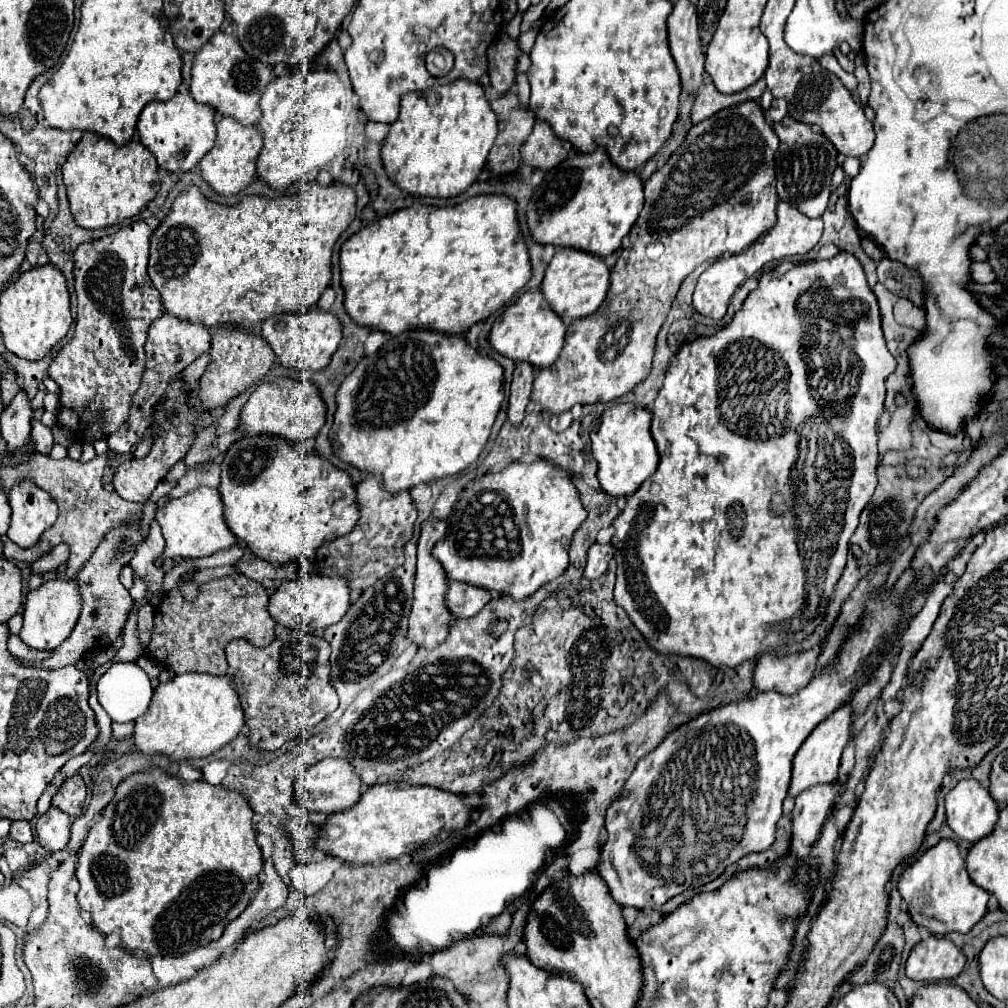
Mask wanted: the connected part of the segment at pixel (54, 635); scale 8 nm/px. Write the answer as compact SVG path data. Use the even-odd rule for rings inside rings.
M56 579L56 581L42 583L38 589L28 593L28 601L26 601L24 613L22 613L24 623L22 623L18 637L34 651L56 649L70 635L72 627L76 625L80 607L82 607L82 599L78 595L78 585L74 579L68 579L68 581Z

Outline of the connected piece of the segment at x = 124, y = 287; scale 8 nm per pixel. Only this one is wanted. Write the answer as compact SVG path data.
M136 221L108 237L76 247L74 277L78 317L74 337L58 351L48 369L60 387L60 409L56 421L80 441L92 423L100 423L104 435L120 429L130 415L130 403L142 383L146 365L144 343L148 327L162 315L160 293L150 285L146 273L152 229Z

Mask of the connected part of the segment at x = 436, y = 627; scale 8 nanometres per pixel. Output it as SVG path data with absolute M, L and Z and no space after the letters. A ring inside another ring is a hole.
M428 517L422 525L422 533L418 539L418 571L416 571L416 583L414 583L414 603L412 603L412 613L410 613L408 637L426 649L432 649L440 641L444 641L448 635L448 627L454 621L446 607L446 601L444 601L446 591L448 591L446 573L444 573L442 565L432 557L432 547L444 533L446 533L446 521Z

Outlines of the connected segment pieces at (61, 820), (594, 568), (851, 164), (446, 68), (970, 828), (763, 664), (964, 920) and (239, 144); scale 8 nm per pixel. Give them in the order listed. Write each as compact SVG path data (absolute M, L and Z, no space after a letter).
M50 807L44 815L38 817L34 825L36 839L50 853L62 851L70 841L70 825L72 825L72 819L64 815L64 811Z
M594 543L590 549L588 549L588 565L584 569L584 577L586 579L598 579L600 575L606 573L610 561L614 559L614 547L610 543L606 545L600 545L600 543Z
M846 157L846 159L842 161L842 169L844 169L846 177L852 179L852 177L856 177L856 173L860 171L860 161L858 161L856 157Z
M437 47L428 53L426 68L436 77L446 76L454 65L453 55L446 49Z
M962 779L946 795L946 815L950 829L970 843L994 831L998 805L976 779Z
M822 643L814 645L810 651L800 651L800 653L792 653L792 655L784 655L784 657L780 657L776 653L764 653L756 665L754 691L778 691L778 693L792 695L800 687L806 687L808 681L812 679L812 673L816 671L816 661L818 661L820 651L822 651Z
M942 839L938 845L930 847L918 861L914 861L902 875L898 889L902 899L908 903L908 911L914 919L938 919L948 927L948 931L968 933L988 911L986 905L990 893L972 883L966 873L966 861L960 855L956 841L952 839Z
M222 117L218 123L216 145L198 163L202 179L220 195L238 195L244 191L256 175L256 159L262 149L262 135L256 127L244 127L232 117Z

